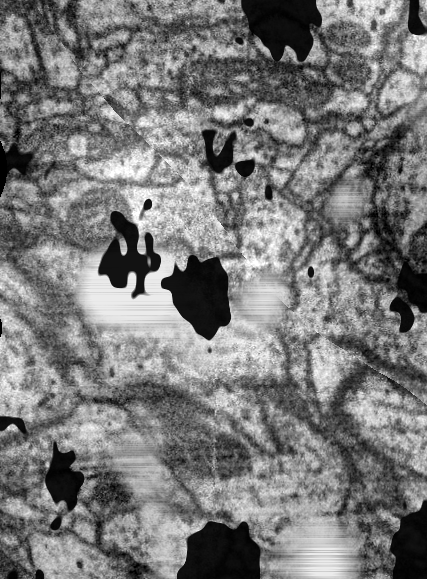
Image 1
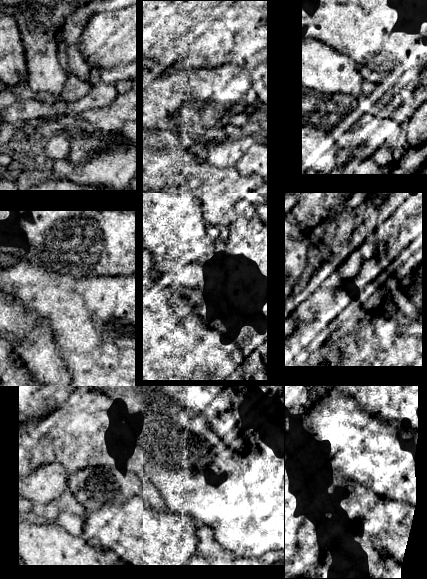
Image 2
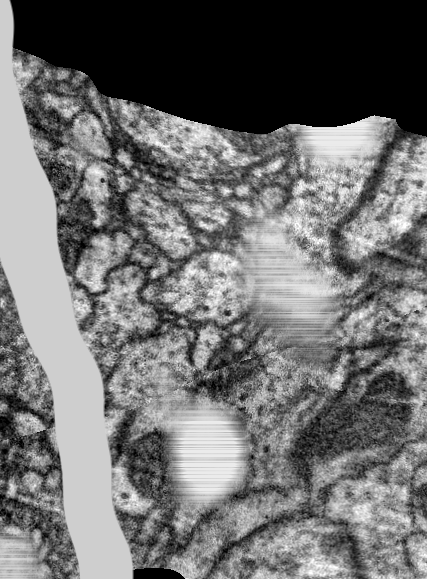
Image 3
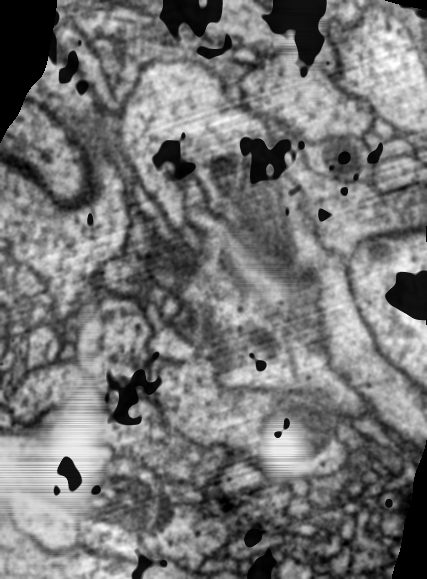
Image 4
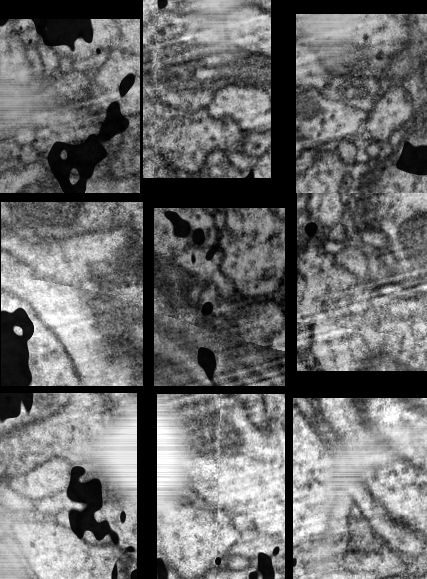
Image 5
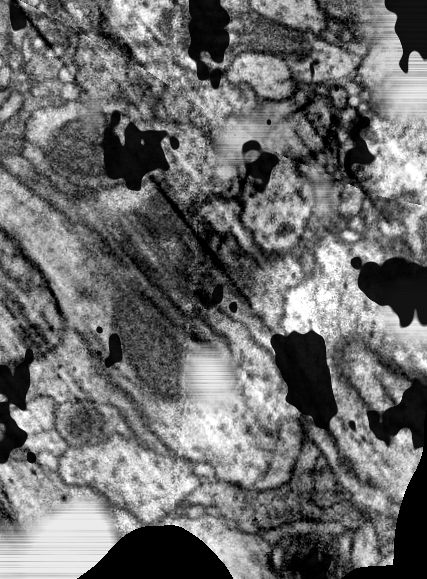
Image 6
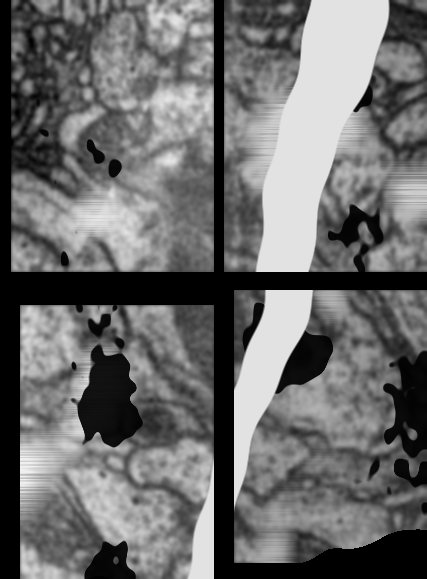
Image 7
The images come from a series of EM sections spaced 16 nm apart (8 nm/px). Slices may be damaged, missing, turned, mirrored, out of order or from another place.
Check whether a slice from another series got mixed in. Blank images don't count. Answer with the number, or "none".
none

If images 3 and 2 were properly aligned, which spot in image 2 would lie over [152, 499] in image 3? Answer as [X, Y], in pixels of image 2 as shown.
[39, 242]

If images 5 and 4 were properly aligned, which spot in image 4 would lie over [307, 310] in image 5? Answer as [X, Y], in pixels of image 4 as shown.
[86, 242]

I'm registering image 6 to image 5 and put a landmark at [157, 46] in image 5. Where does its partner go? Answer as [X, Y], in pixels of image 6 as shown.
[178, 8]

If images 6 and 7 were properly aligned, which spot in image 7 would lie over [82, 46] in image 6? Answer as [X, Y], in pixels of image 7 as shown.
[94, 45]

